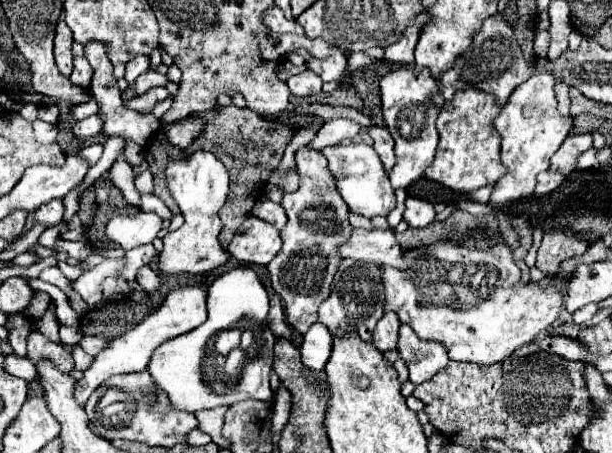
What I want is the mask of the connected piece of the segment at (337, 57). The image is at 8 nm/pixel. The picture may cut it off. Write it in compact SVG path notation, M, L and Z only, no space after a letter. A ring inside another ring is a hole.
M330 47L330 55L326 59L310 59L308 69L318 73L322 81L338 81L346 69L346 57L338 47Z

